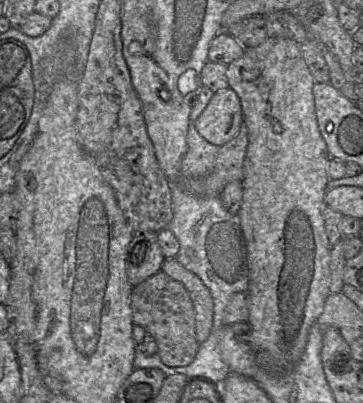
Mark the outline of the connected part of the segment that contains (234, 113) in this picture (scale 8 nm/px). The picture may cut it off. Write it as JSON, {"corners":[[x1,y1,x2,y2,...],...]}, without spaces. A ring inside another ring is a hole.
{"corners":[[226,88,213,95,194,126,207,142,222,147,239,133,243,119,239,96]]}

